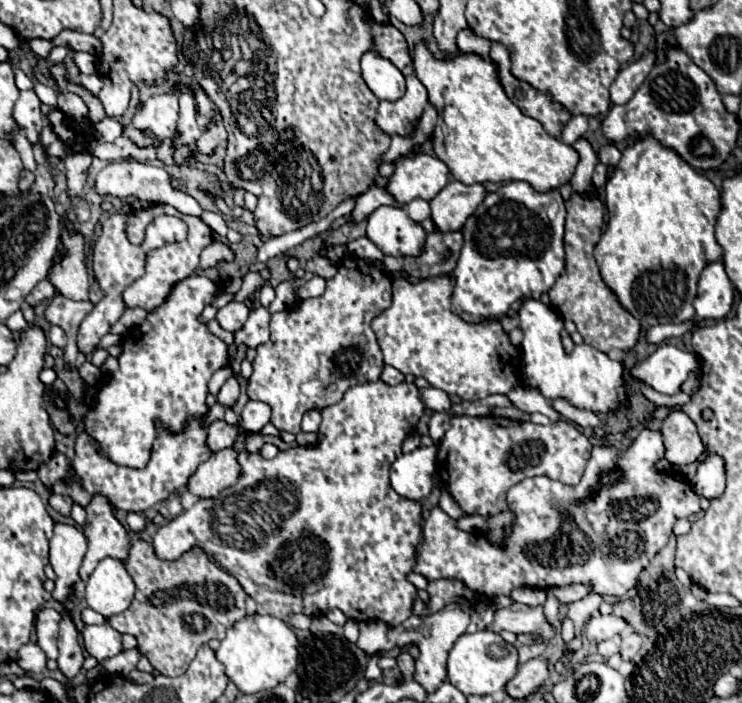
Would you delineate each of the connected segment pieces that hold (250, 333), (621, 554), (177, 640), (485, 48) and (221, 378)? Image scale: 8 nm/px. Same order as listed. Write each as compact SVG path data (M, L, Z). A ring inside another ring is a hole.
M264 306L252 308L250 316L246 320L246 324L234 332L234 342L228 346L228 354L230 354L230 362L236 356L237 347L240 344L246 344L250 348L258 348L258 344L262 344L262 340L266 340L268 332L268 322L270 322L270 312Z
M644 428L634 444L626 452L622 452L622 456L610 444L594 446L586 472L576 486L568 486L546 476L524 478L522 482L514 484L506 496L510 512L514 514L514 522L504 546L488 542L482 532L458 530L454 526L454 520L444 510L434 508L424 522L424 542L414 572L426 576L430 582L438 578L462 580L484 600L496 594L508 596L514 588L520 586L550 588L566 584L592 586L600 596L624 596L630 588L636 586L638 574L656 556L656 552L666 546L674 522L678 518L688 518L690 514L702 512L700 496L692 490L692 486L686 486L686 482L674 478L668 472L656 470L656 460L660 458L664 458L662 434L658 430ZM616 464L622 468L624 476L618 478L614 484L600 486L600 478L606 472L612 472Z
M136 540L124 560L136 584L132 604L108 622L122 634L134 634L138 650L164 676L188 670L198 648L208 640L222 640L228 626L246 616L246 592L224 568L216 566L200 548L190 548L178 560L160 560L148 540Z
M464 28L464 30L458 34L456 42L458 42L458 50L460 50L460 52L474 52L474 54L480 54L480 56L488 56L490 46L492 46L492 42L490 42L488 38L482 38L482 36L474 34L474 32L468 30L468 28Z
M228 362L226 366L222 366L220 370L216 370L216 372L212 374L212 378L210 378L210 384L208 384L210 392L216 396L216 392L220 390L220 386L222 386L232 374L234 374L234 370L232 370L232 364L230 364L230 362Z

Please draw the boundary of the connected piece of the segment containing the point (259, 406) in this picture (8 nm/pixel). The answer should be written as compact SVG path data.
M248 400L240 416L240 428L246 432L260 432L264 424L270 422L270 406L266 402Z

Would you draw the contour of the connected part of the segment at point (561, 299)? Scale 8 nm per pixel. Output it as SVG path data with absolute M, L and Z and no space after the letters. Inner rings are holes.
M572 192L566 200L566 232L564 232L564 250L566 262L564 272L558 276L556 284L548 290L550 304L560 312L564 320L572 320L576 330L582 334L584 342L600 352L610 350L630 350L636 346L642 326L640 322L618 302L616 294L604 284L598 264L594 260L594 246L600 240L604 226L604 204L598 198Z

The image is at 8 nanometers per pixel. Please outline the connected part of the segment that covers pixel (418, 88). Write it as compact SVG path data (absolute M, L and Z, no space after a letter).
M406 76L406 94L396 102L380 102L376 124L390 136L406 136L416 128L426 104L428 94L424 84L416 76Z

